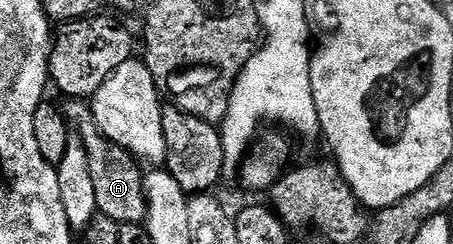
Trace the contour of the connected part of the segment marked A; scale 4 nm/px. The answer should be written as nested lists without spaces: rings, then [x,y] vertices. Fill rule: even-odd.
[[[69,99],[64,103],[66,104],[63,105],[65,119],[75,130],[87,153],[98,214],[120,225],[142,224],[146,217],[146,195],[144,174],[142,170],[139,171],[140,166],[136,158],[103,136],[95,123],[92,106],[88,102]]]

